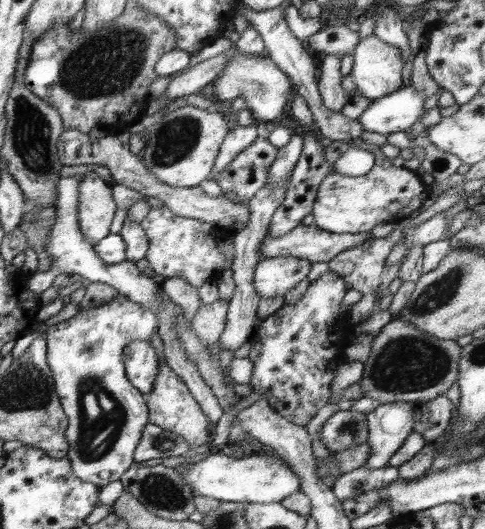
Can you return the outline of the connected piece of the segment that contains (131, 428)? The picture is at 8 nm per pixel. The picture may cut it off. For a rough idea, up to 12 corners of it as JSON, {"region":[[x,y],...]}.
{"region":[[125,295],[47,329],[75,477],[135,463],[149,423],[123,352],[156,313]]}

